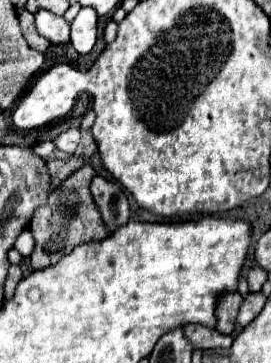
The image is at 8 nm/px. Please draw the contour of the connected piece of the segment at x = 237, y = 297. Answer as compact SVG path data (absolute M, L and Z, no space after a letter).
M226 293L220 297L218 301L218 325L216 331L222 335L230 335L234 331L234 323L236 323L236 315L238 309L242 305L242 295L240 293Z

